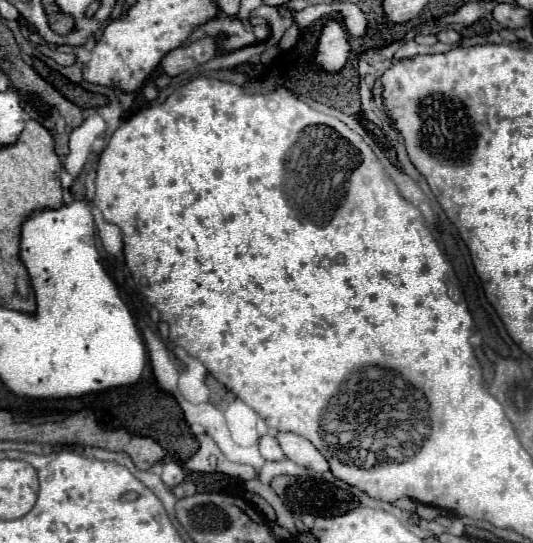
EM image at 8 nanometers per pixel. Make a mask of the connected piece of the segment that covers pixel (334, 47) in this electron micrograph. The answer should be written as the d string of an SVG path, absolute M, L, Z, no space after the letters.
M326 22L322 36L318 40L318 48L314 54L314 62L322 70L340 70L350 54L350 44L348 44L348 34L342 22Z

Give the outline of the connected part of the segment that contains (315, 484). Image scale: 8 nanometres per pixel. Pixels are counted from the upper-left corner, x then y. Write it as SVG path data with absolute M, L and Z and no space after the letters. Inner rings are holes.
M278 476L270 486L294 514L332 518L348 512L350 500L354 500L348 490L308 476Z

